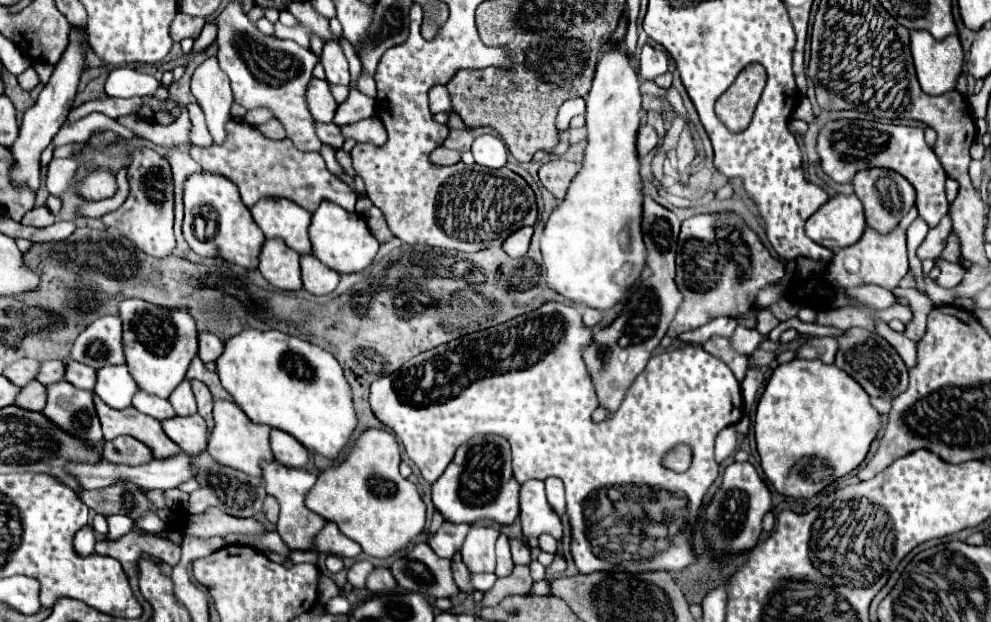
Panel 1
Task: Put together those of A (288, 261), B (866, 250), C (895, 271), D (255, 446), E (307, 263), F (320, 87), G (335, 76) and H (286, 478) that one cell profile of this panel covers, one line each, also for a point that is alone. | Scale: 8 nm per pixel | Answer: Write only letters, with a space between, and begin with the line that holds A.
A
B C
D
E
F
G
H

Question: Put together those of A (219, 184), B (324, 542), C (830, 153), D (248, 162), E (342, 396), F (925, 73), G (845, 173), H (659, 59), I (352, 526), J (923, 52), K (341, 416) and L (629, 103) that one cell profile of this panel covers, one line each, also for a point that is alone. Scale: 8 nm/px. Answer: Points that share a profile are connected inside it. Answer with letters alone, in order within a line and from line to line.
A
B
C G
D
E K
F J
H
I
L

